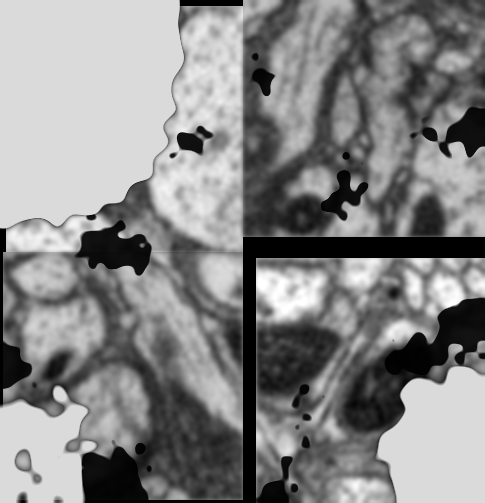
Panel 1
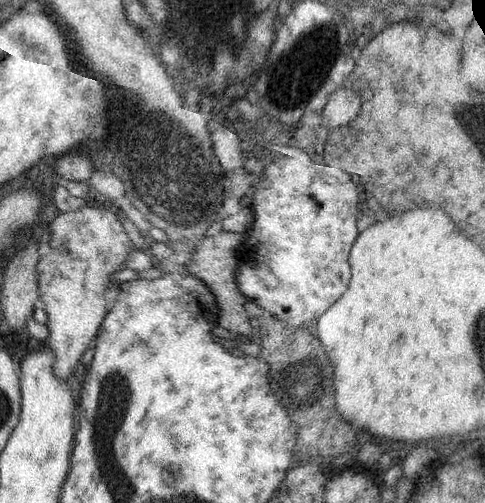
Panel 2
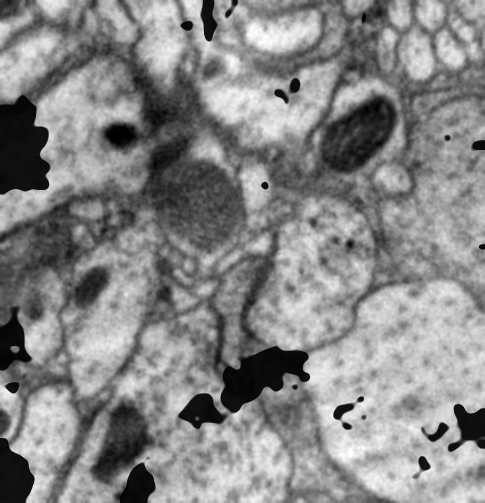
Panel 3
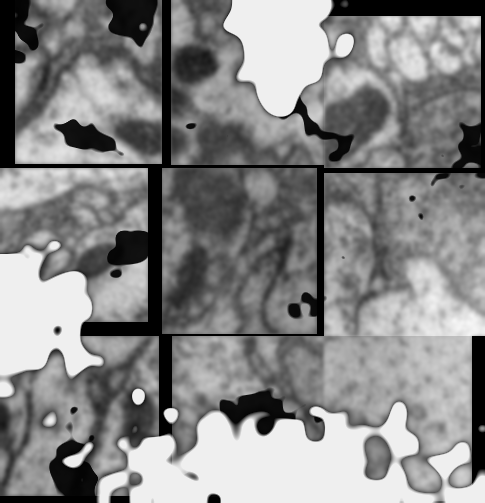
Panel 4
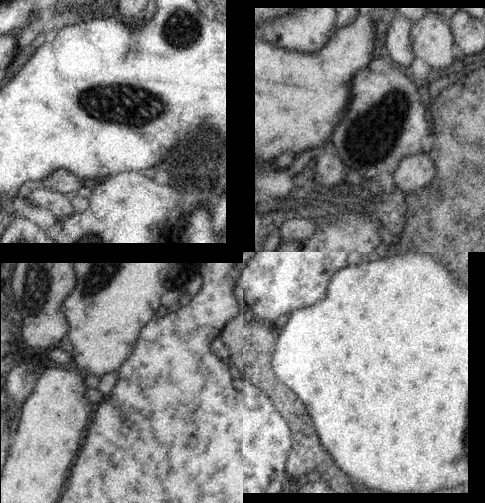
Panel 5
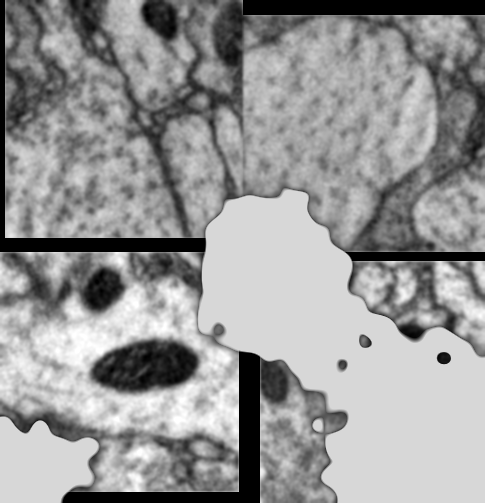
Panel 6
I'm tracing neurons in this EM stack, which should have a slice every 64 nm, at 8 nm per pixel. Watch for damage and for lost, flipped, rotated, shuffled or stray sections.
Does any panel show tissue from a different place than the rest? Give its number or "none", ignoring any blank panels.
none

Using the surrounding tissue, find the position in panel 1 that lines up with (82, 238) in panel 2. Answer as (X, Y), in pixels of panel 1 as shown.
(395, 47)

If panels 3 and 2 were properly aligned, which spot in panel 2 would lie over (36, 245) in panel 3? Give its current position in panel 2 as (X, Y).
(14, 207)

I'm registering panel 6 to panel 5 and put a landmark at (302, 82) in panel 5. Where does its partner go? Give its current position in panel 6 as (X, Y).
(3, 326)

